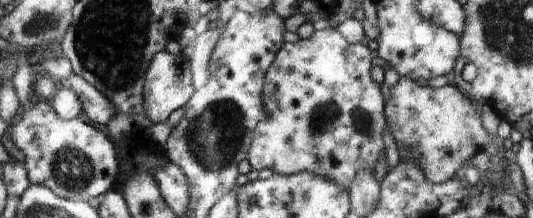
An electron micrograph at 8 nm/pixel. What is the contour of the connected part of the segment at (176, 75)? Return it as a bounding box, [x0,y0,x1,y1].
[143,50,194,124]

